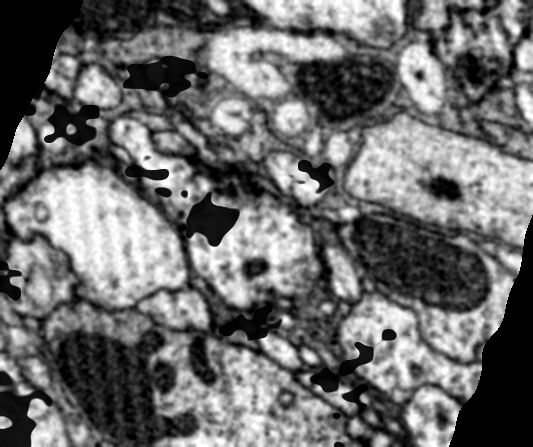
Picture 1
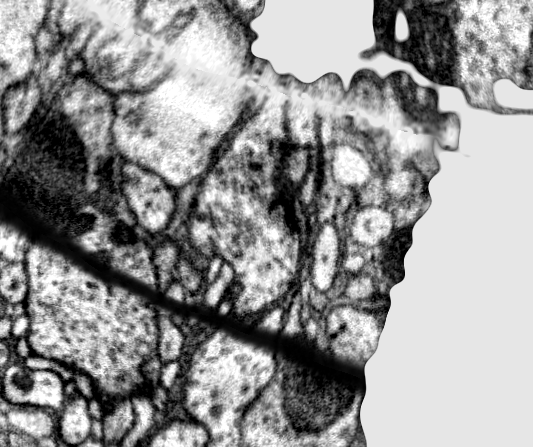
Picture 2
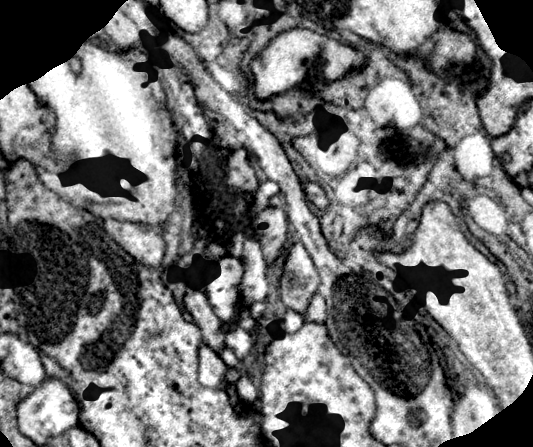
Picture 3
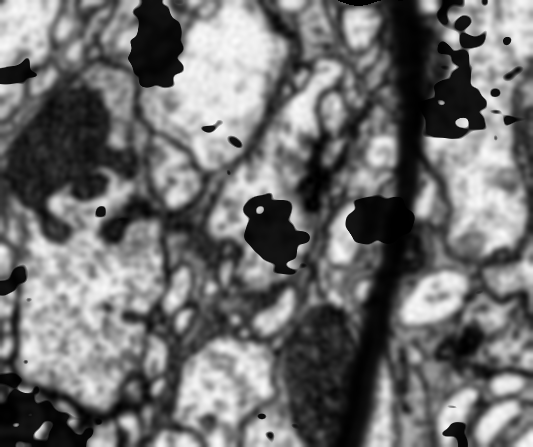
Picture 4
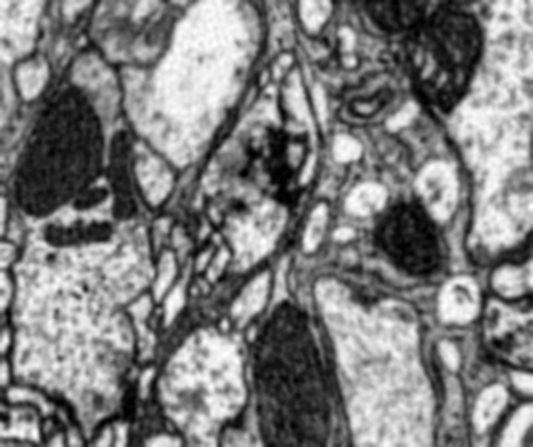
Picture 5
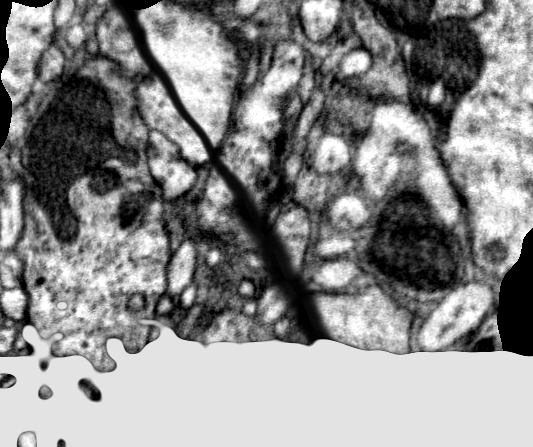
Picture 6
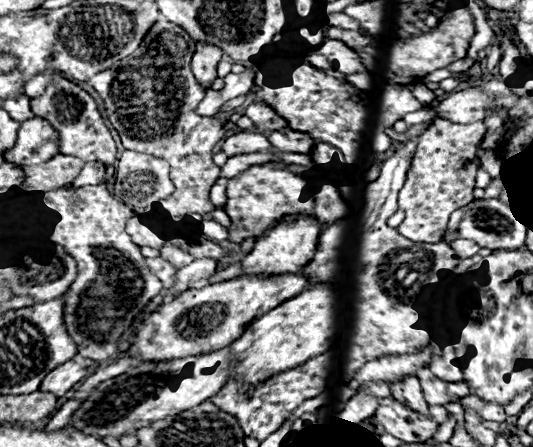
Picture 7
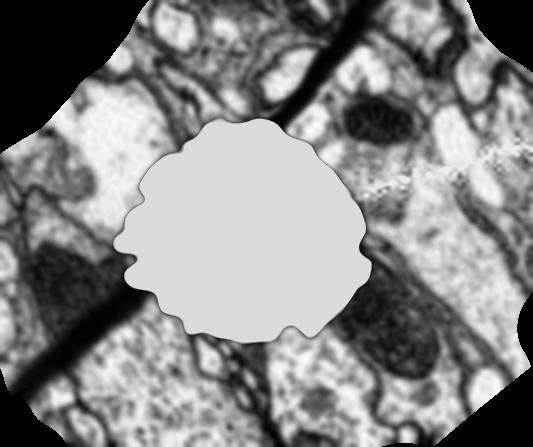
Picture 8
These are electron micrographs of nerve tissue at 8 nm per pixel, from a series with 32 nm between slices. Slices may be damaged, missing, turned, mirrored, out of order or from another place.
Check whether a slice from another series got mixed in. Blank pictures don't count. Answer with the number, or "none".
7

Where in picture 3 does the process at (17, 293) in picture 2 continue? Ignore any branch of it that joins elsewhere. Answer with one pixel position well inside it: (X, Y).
(85, 445)

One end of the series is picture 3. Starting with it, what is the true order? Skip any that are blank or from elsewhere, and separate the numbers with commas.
3, 8, 5, 2, 4, 1, 6

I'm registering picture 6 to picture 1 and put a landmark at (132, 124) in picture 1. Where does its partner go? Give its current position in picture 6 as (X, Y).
(298, 63)

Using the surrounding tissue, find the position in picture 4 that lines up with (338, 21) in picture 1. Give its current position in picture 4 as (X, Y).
(456, 197)

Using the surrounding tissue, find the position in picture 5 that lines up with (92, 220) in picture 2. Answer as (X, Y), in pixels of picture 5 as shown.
(103, 194)

